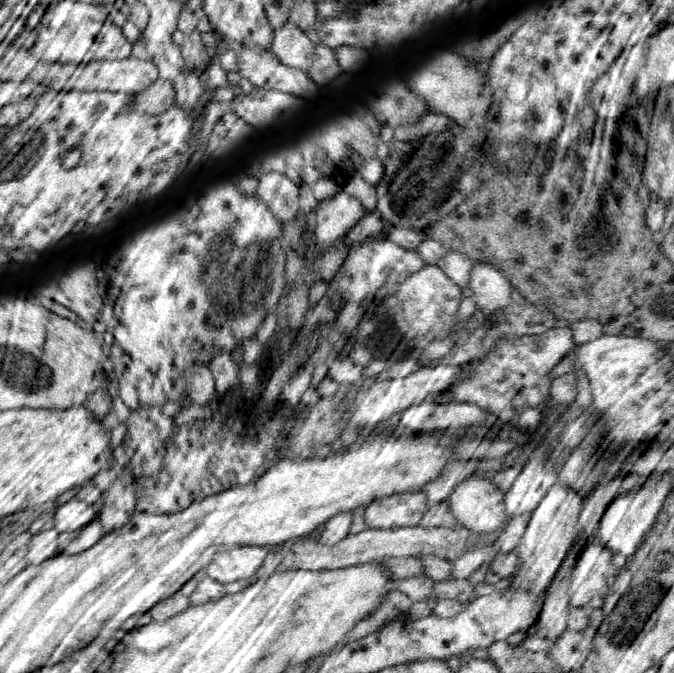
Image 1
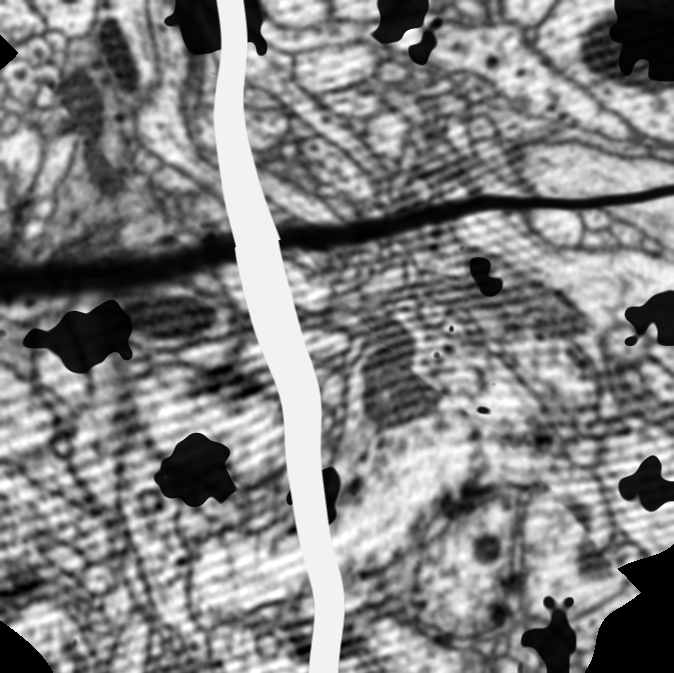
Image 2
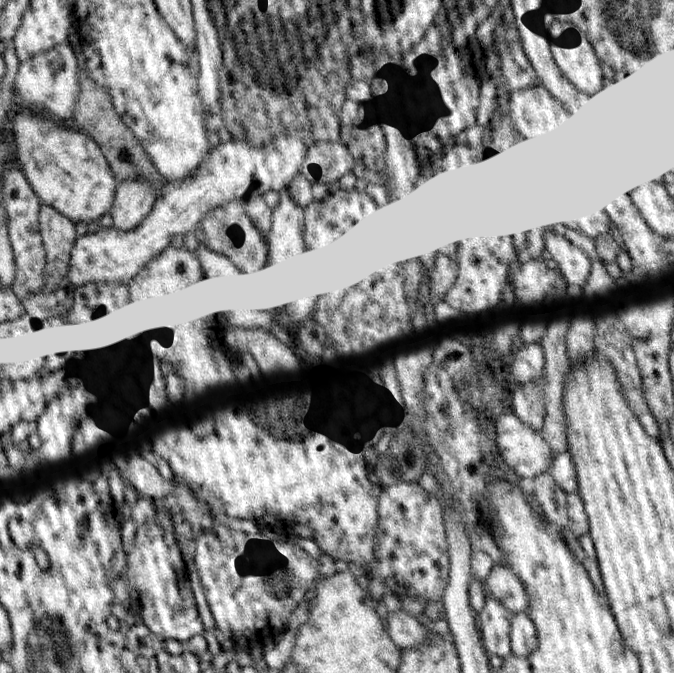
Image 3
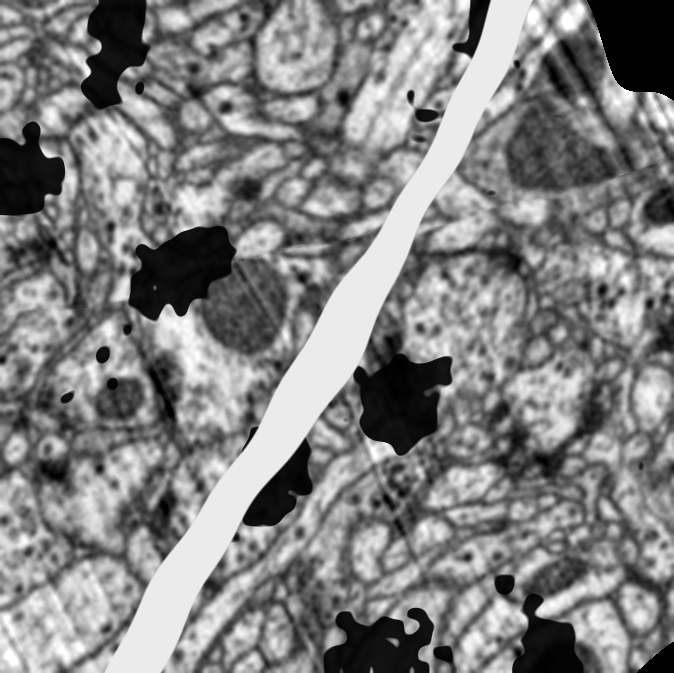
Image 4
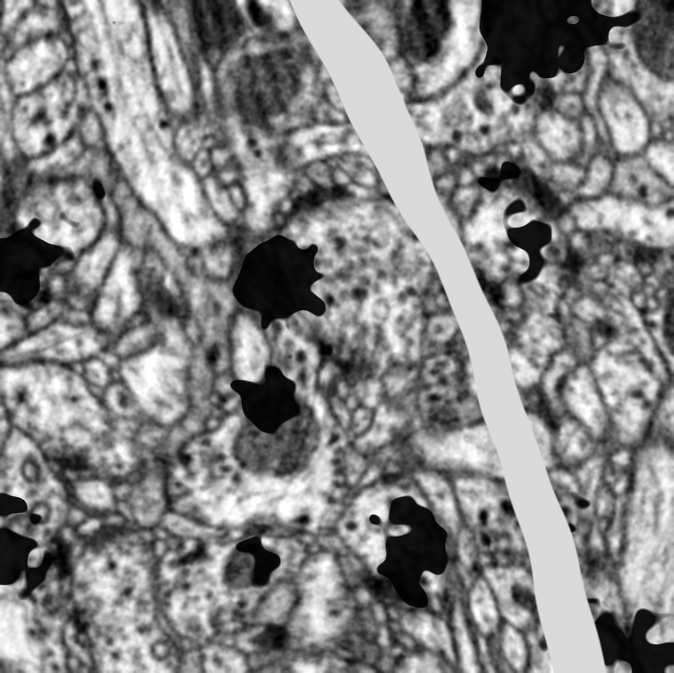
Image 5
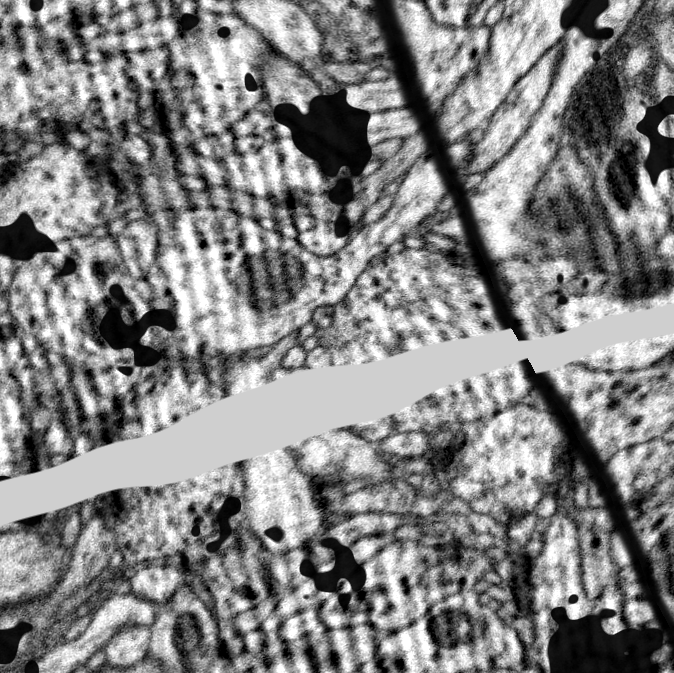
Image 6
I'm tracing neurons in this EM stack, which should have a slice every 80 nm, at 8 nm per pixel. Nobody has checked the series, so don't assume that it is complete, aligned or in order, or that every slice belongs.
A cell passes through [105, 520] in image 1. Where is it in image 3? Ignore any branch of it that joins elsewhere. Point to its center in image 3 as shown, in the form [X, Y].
[503, 584]

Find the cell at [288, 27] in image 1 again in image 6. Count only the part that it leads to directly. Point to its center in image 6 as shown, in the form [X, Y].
[278, 21]

